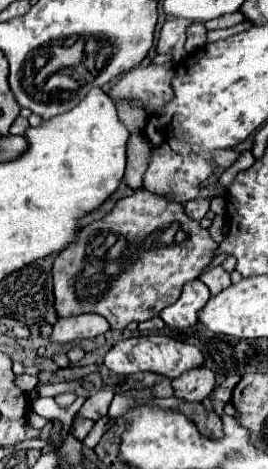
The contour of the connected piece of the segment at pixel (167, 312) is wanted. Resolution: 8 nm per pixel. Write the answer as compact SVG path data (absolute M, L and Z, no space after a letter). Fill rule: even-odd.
M191 280L183 286L179 300L159 314L161 320L171 328L189 328L197 322L197 312L209 300L209 288L201 280Z

